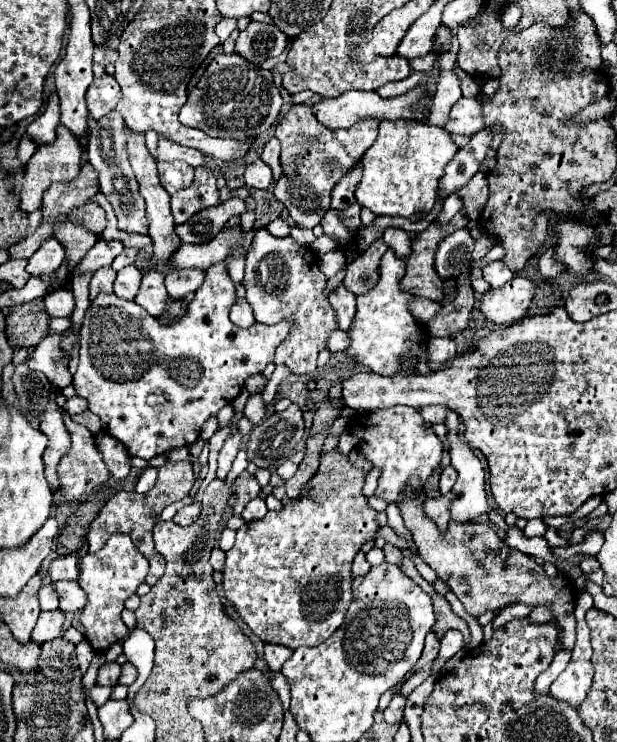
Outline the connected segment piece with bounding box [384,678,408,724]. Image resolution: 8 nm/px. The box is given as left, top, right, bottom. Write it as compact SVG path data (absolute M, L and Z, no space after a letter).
M404 678L398 686L396 686L396 690L394 690L394 694L392 694L392 700L390 700L390 706L384 710L384 718L386 718L386 722L388 724L398 724L398 722L402 722L402 712L404 712L404 706L406 706L406 698L402 696L402 686L408 682L408 678Z

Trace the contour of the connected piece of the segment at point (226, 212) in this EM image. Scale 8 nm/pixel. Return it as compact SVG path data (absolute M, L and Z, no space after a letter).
M230 198L218 206L210 206L208 210L200 210L200 214L194 214L188 222L176 226L176 234L182 242L188 242L188 244L208 242L226 226L226 222L232 216L242 214L242 212L246 212L244 200Z

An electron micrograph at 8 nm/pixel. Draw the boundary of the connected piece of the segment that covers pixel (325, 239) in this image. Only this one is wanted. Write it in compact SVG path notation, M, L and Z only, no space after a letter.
M323 234L322 236L316 238L316 242L311 245L311 249L318 255L321 255L327 253L328 251L337 249L338 246L339 244L336 240L334 240L334 238L330 238L330 236Z

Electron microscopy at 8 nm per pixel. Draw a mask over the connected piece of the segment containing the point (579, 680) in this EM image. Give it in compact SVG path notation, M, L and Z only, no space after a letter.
M582 592L576 600L576 646L572 650L570 664L566 670L552 682L550 694L552 698L566 702L572 708L580 708L586 698L586 692L592 684L592 646L590 646L590 630L586 626L586 612L592 608L592 594Z

